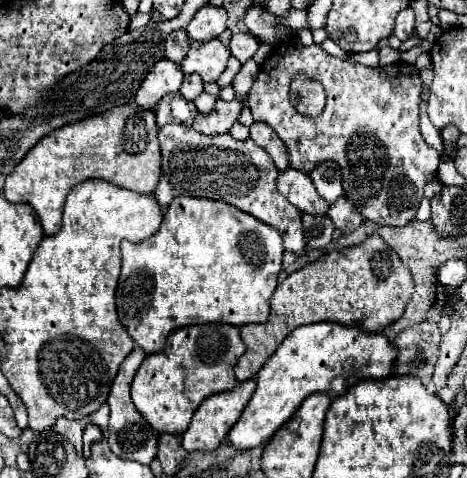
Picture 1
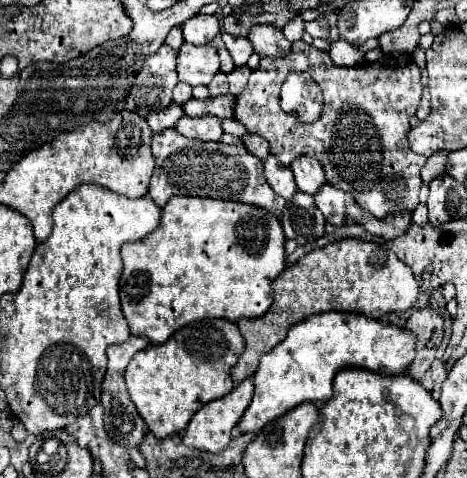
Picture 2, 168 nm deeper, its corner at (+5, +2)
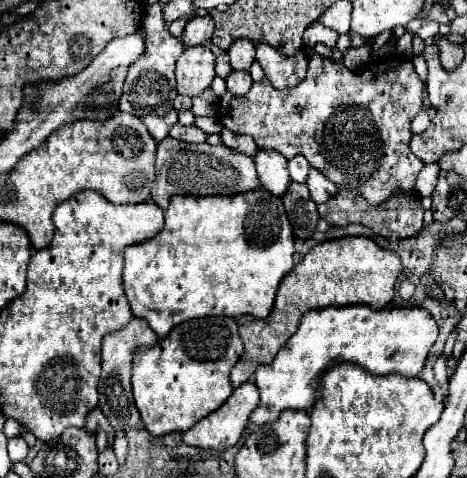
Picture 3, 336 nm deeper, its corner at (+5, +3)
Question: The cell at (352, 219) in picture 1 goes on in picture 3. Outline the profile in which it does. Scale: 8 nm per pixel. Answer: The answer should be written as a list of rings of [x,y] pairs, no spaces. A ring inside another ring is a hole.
[[[311,168],[311,172],[309,172],[307,186],[309,186],[311,200],[315,200],[315,204],[327,202],[327,200],[335,194],[335,190],[337,190],[337,186],[335,186],[331,180],[327,180],[327,178],[325,178],[319,170],[315,170],[315,168]]]

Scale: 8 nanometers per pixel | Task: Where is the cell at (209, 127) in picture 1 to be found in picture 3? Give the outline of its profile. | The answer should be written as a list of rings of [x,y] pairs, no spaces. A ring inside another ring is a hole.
[[[175,124],[169,132],[171,138],[175,140],[181,140],[181,142],[189,142],[189,144],[197,144],[197,142],[205,142],[207,140],[207,134],[203,130],[199,130],[195,124],[193,126],[181,126],[181,124]]]

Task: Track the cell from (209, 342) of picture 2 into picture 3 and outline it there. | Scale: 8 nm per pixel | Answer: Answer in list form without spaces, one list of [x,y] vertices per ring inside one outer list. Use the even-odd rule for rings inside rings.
[[[199,318],[175,326],[155,346],[143,346],[133,358],[133,398],[135,406],[151,436],[165,436],[169,432],[187,432],[195,422],[215,412],[233,392],[229,372],[243,354],[243,342],[233,318]]]

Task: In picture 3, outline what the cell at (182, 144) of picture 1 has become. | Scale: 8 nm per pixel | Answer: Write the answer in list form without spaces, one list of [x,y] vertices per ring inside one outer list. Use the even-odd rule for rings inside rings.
[[[165,138],[157,144],[157,180],[153,184],[151,198],[163,210],[169,206],[171,196],[191,194],[191,196],[209,196],[209,194],[237,194],[259,188],[261,182],[255,172],[253,158],[241,156],[239,152],[219,144],[185,144],[173,138]]]

